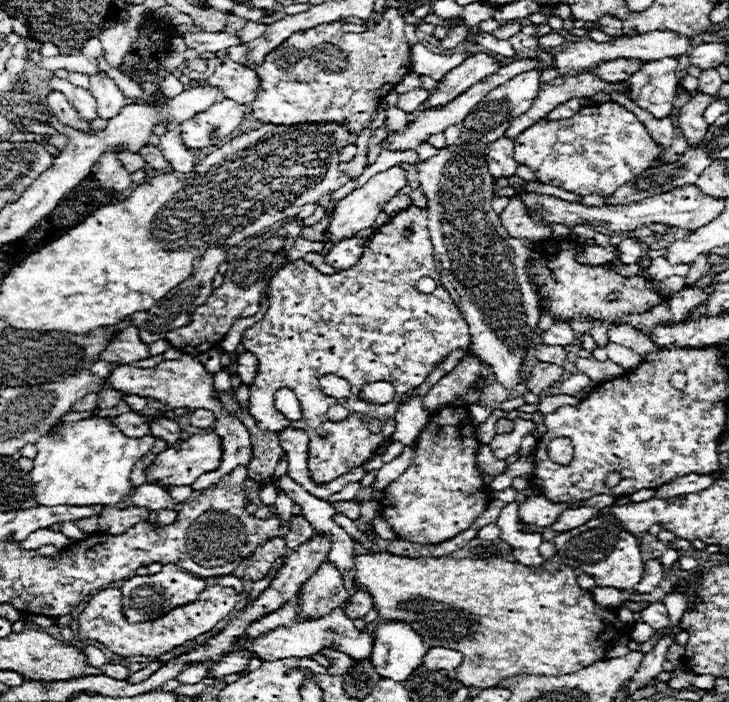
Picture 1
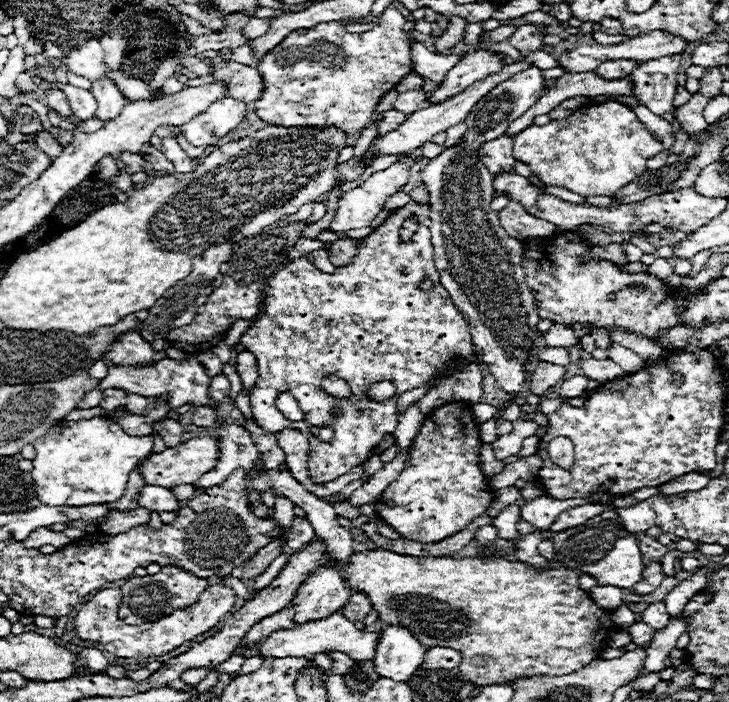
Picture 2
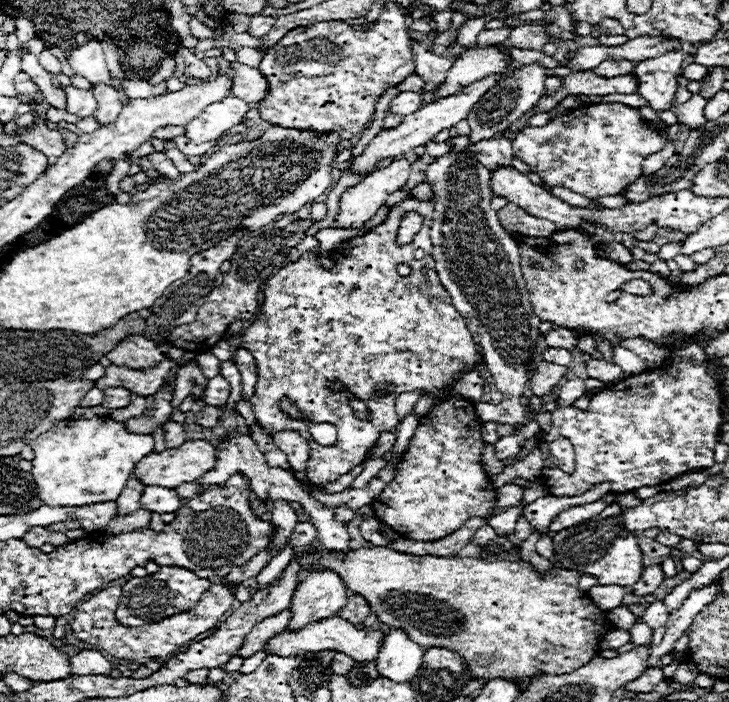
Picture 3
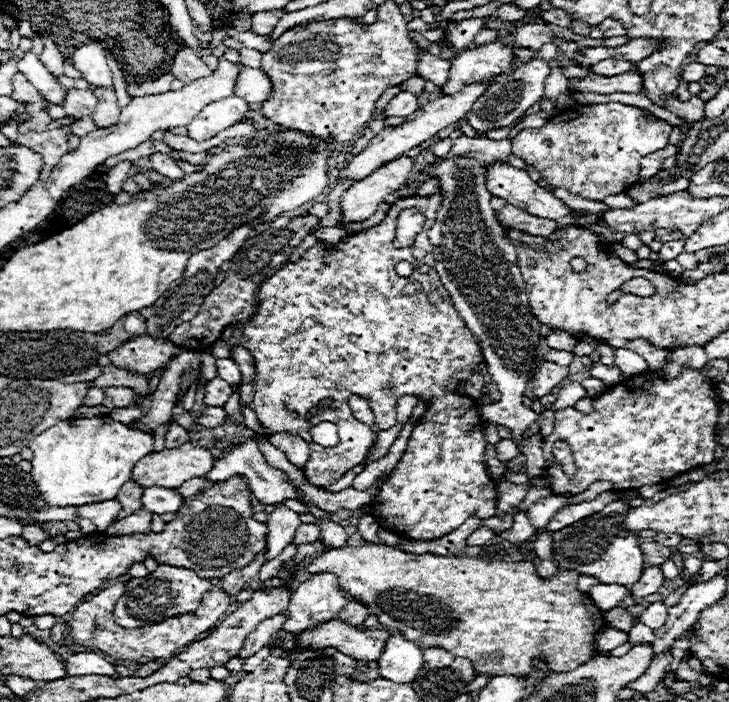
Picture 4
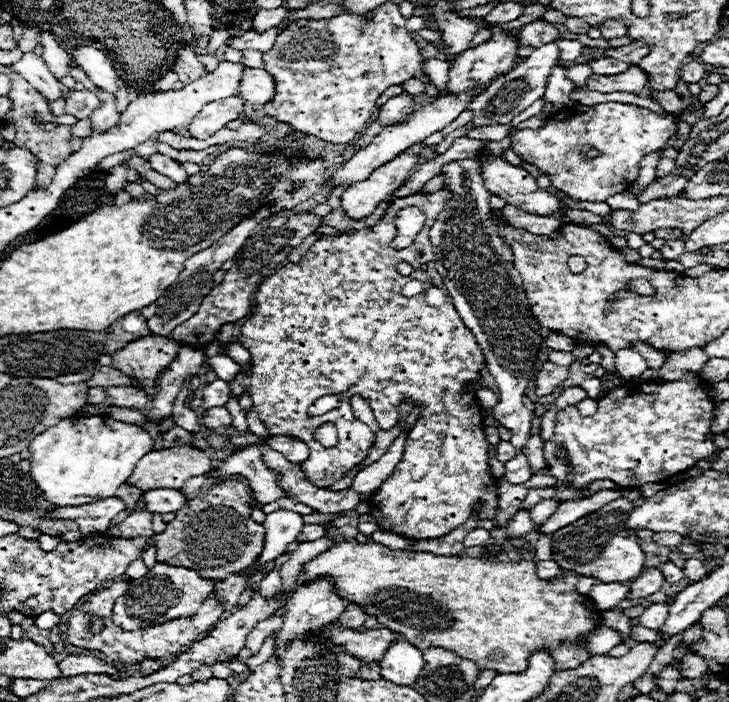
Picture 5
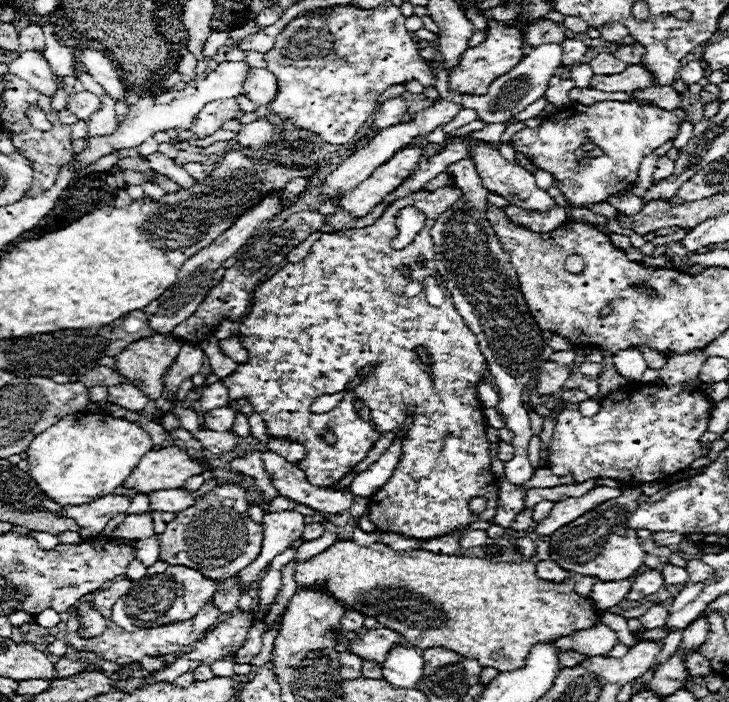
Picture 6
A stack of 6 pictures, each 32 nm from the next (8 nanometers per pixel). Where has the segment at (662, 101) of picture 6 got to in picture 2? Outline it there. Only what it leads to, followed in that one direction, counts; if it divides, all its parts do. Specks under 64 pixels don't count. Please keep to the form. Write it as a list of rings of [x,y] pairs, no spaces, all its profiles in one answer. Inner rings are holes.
[[[692,94],[692,98],[680,106],[680,108],[674,108],[674,114],[676,114],[676,120],[684,126],[684,130],[688,134],[700,134],[706,130],[706,120],[702,116],[706,104],[708,104],[710,98],[706,96],[700,96],[700,94]]]

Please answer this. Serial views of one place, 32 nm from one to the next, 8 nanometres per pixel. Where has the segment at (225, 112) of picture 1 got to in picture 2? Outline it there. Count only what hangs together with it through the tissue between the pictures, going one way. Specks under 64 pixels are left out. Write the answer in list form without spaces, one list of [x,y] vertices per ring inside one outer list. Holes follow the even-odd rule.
[[[222,98],[206,108],[206,112],[200,112],[194,120],[184,124],[182,134],[194,146],[216,146],[230,130],[234,130],[244,120],[246,112],[248,104],[234,98]]]

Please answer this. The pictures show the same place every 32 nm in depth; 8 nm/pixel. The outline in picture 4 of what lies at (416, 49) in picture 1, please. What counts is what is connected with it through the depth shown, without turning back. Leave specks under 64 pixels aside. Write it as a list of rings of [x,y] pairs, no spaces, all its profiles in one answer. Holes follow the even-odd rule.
[[[418,48],[420,52],[420,76],[424,80],[430,80],[434,82],[438,88],[442,88],[446,84],[446,70],[450,68],[450,60],[442,60],[438,56],[430,56],[430,54],[424,54],[422,48]]]

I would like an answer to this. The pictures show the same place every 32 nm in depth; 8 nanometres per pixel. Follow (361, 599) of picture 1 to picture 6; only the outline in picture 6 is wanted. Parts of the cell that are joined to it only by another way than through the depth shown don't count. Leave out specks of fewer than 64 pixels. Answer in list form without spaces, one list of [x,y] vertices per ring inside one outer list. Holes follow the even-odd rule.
[[[346,610],[344,612],[342,624],[340,624],[342,632],[354,632],[356,634],[362,626],[364,626],[364,616],[360,612],[356,612],[356,610]]]

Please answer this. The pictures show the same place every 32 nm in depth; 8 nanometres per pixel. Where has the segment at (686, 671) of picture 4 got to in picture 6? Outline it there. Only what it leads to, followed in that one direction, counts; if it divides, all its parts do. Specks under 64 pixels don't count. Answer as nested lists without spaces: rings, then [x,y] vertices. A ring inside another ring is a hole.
[[[692,652],[686,658],[686,668],[690,670],[690,676],[708,676],[708,674],[712,674],[710,662],[702,654],[698,654],[698,652]]]

